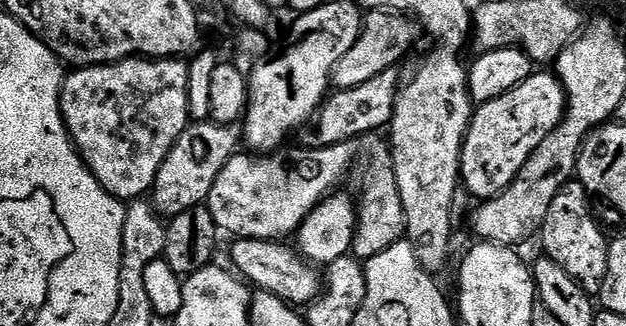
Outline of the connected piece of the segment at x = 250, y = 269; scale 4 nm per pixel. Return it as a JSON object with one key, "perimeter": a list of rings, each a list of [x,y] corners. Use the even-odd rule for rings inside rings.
{"perimeter":[[[239,238],[232,244],[234,246],[229,250],[232,269],[250,287],[271,296],[279,296],[279,300],[288,302],[294,308],[308,307],[322,293],[323,278],[318,267],[306,262],[292,245],[281,240],[268,242],[258,238]]]}

